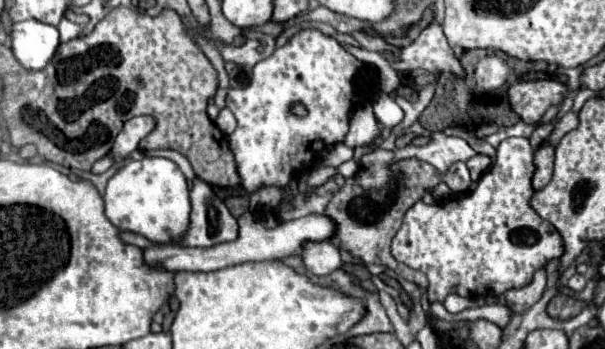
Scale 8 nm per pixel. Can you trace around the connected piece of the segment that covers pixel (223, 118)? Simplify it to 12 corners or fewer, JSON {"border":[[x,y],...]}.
{"border":[[224,107],[214,121],[222,133],[230,135],[236,129],[236,119]]}

